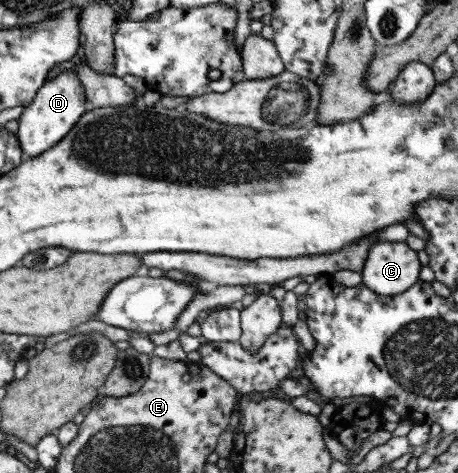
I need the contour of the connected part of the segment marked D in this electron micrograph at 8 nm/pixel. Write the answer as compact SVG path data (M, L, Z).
M64 70L57 77L45 80L29 106L23 109L18 118L16 132L23 159L39 156L54 147L77 124L77 121L89 110L86 92L82 80L74 70Z

